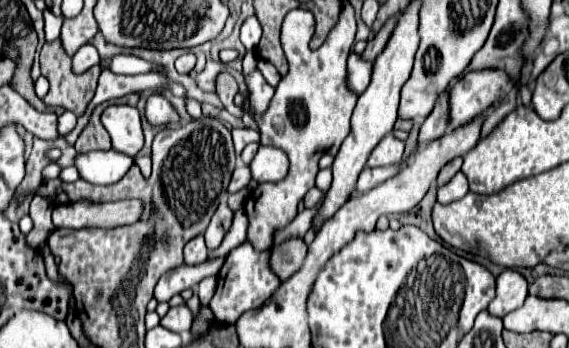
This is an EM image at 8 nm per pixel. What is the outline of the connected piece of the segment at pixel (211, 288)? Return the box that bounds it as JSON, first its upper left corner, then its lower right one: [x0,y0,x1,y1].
[198,277,217,305]

